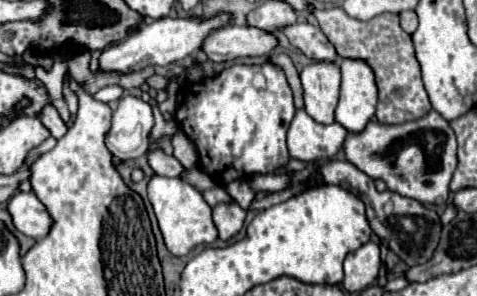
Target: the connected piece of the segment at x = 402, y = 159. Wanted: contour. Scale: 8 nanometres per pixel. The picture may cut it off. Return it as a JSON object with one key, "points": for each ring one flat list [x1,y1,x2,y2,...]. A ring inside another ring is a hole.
{"points":[[431,110,421,120,413,120,413,122,397,124,397,126,387,126,387,124,379,124,378,121,370,121,361,132,351,132,345,138,343,148,351,164,355,164,359,170,363,170,373,180,375,178,385,180,387,188,401,196,415,198,423,204,445,204,449,198,449,182,457,168,457,140,455,140,455,132,451,130,449,122,435,110]]}

